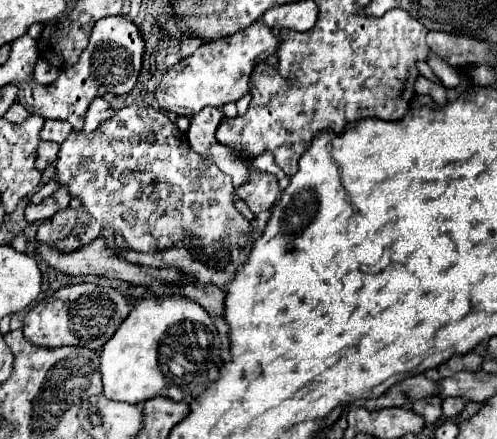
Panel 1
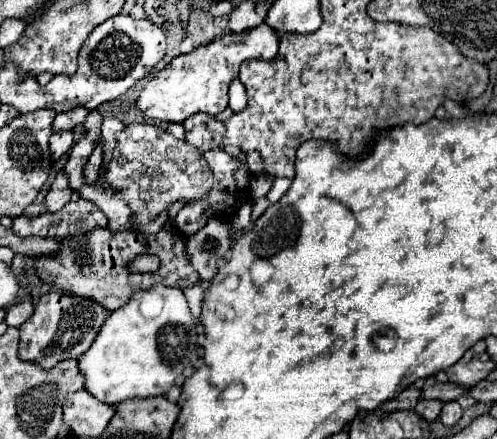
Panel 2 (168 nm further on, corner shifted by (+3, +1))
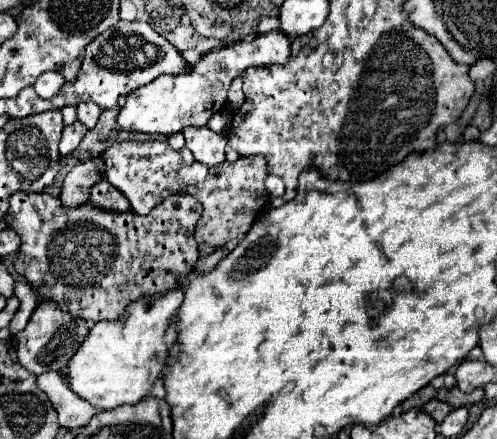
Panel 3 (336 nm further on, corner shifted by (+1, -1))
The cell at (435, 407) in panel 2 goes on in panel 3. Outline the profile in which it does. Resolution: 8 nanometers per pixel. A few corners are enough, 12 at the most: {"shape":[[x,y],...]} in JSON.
{"shape":[[431,400],[423,410],[435,420],[443,422],[451,406],[441,400]]}

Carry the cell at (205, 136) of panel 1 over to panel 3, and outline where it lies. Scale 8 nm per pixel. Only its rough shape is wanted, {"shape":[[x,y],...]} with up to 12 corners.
{"shape":[[183,128],[195,160],[215,166],[225,160],[225,134]]}

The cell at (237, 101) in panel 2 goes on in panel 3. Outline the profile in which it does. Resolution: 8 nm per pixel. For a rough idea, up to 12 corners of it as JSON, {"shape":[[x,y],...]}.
{"shape":[[235,78],[229,86],[229,110],[239,110],[245,102],[243,80]]}

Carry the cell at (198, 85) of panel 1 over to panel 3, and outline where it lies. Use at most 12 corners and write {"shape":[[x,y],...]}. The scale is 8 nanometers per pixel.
{"shape":[[275,30],[207,52],[133,90],[123,130],[205,126],[249,66],[283,64]]}

